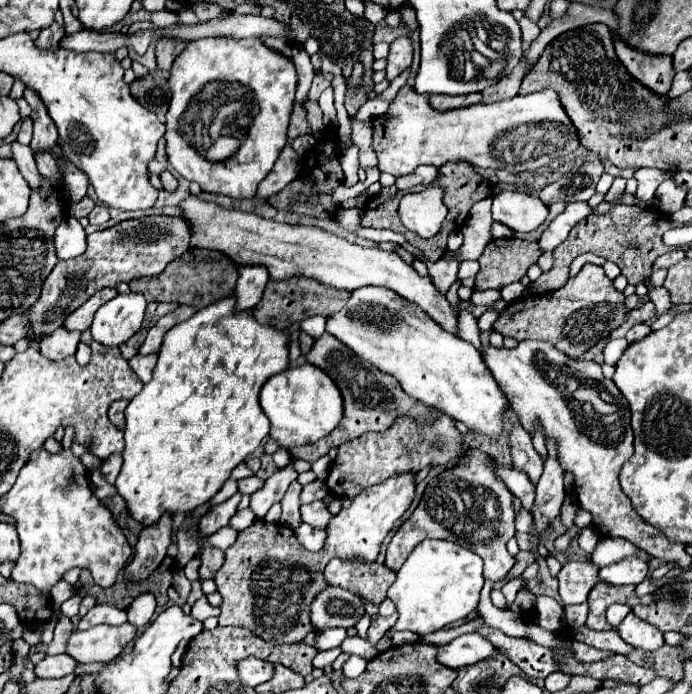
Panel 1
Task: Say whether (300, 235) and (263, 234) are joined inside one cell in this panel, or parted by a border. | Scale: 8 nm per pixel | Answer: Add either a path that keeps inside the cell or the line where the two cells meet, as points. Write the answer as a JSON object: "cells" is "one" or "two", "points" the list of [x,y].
{"cells":"one","points":[[281,233]]}

